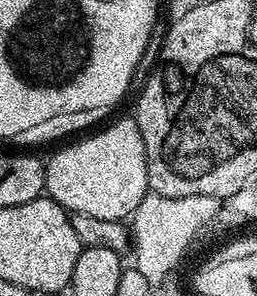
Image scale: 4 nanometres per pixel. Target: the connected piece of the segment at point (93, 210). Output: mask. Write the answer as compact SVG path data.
M129 117L129 119L121 119L118 123L113 123L110 127L105 127L102 131L97 131L94 135L89 135L86 139L81 139L78 143L73 143L70 147L65 147L62 151L55 152L45 163L45 191L47 192L48 198L54 199L59 206L65 208L70 213L85 213L90 217L116 219L120 221L128 220L132 216L133 210L139 205L139 201L143 201L143 197L150 194L145 142L137 128L136 118Z

